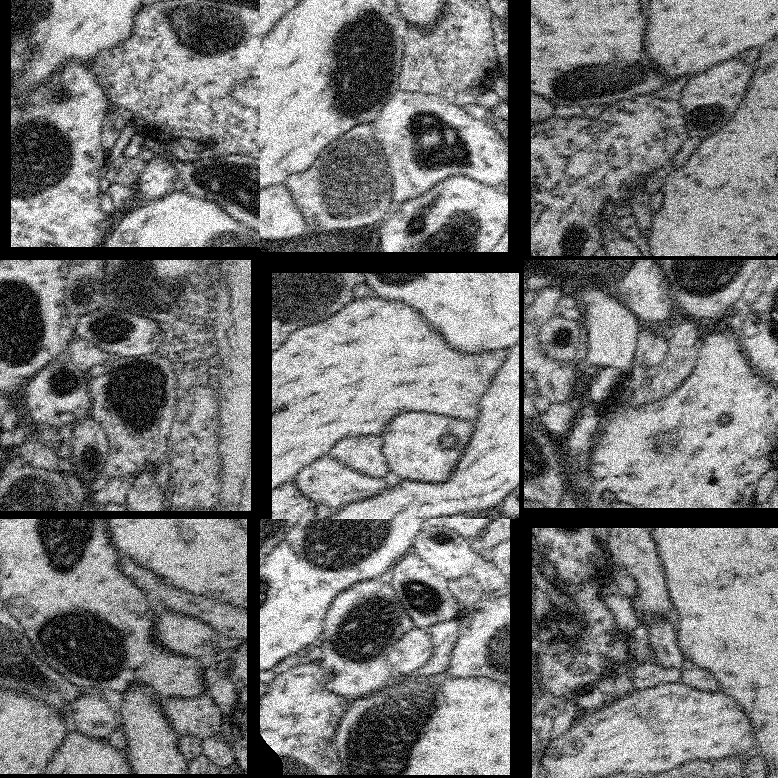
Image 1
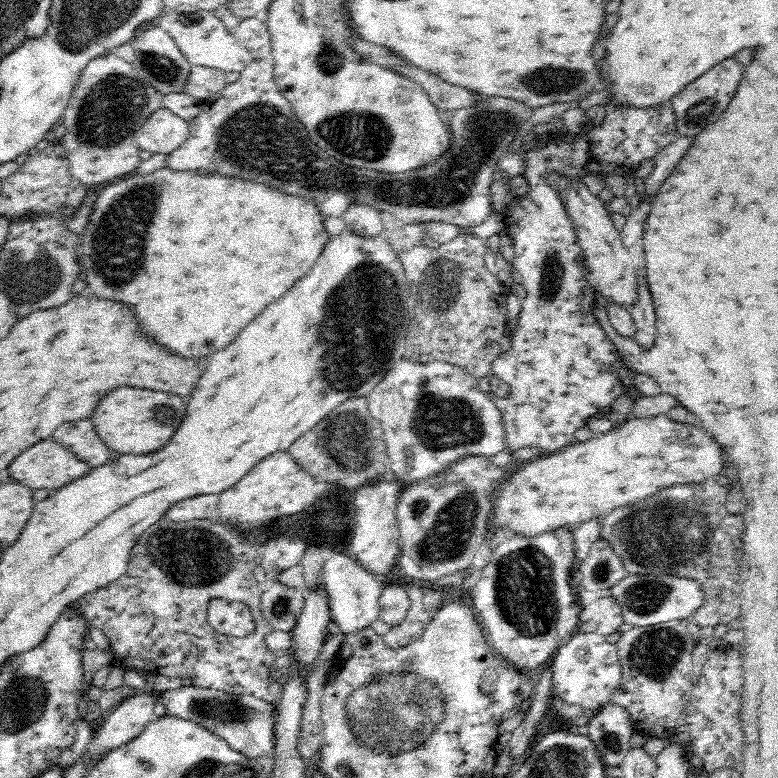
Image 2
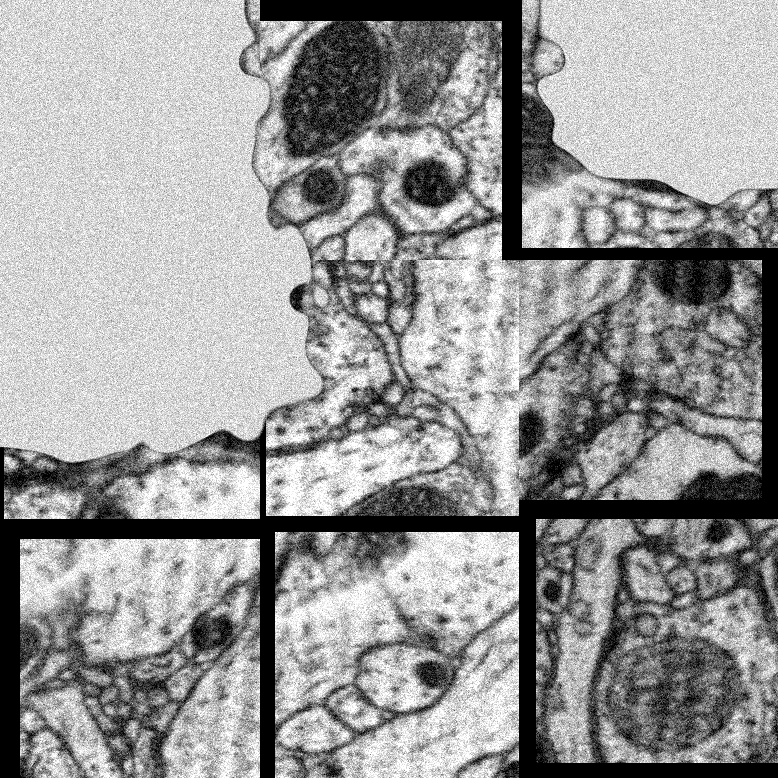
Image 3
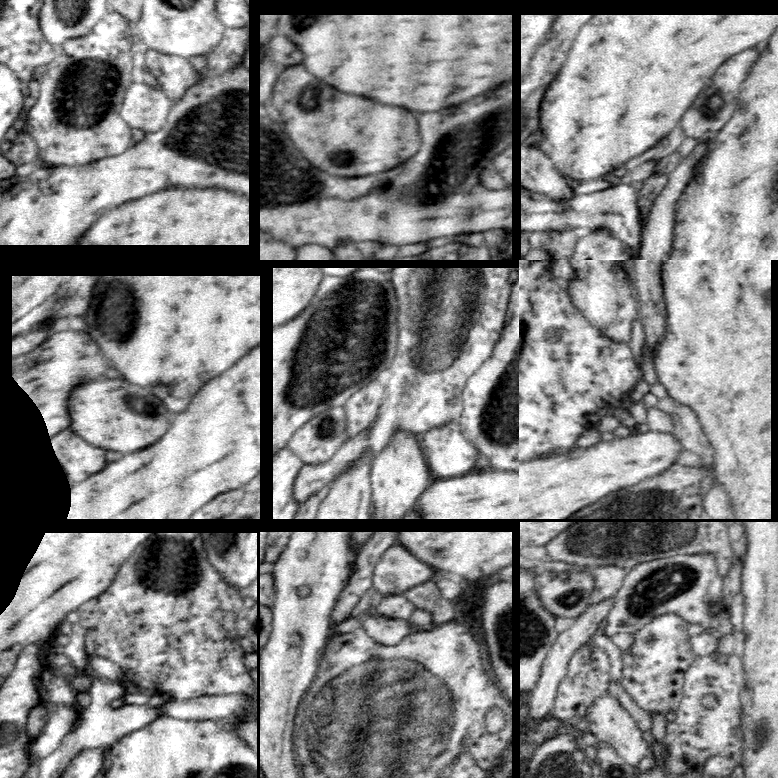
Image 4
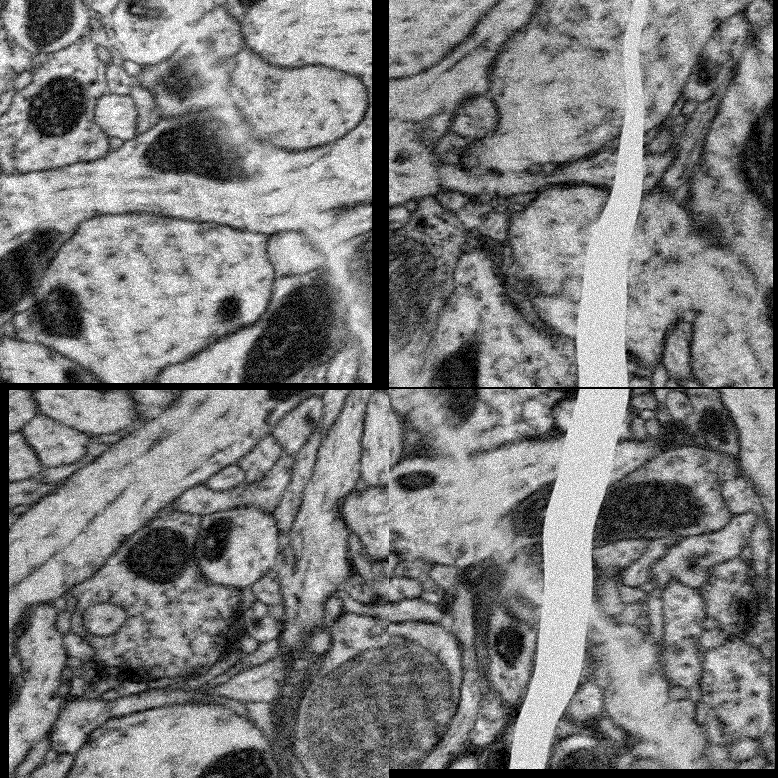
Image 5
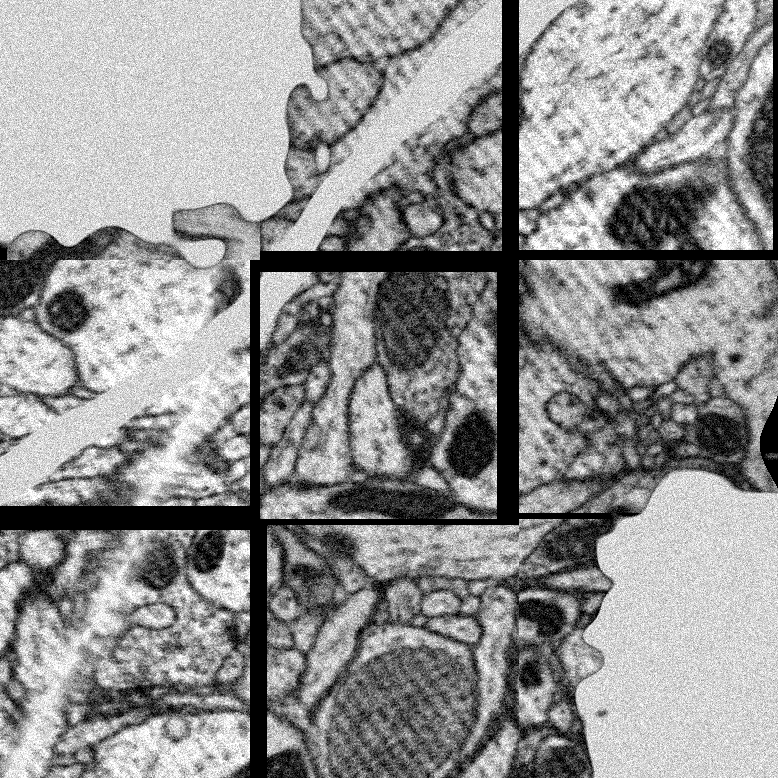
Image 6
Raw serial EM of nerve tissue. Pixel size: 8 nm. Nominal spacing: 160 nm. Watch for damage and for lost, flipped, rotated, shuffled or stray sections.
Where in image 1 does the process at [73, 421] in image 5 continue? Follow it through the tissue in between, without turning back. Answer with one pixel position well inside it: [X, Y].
[416, 447]

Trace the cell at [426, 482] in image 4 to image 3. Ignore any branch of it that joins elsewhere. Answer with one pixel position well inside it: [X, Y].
[370, 248]

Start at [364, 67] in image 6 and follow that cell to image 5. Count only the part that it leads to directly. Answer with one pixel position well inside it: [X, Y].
[301, 109]

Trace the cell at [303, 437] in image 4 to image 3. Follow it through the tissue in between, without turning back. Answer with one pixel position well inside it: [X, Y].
[320, 189]

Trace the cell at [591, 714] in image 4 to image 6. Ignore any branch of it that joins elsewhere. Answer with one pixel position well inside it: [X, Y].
[586, 658]

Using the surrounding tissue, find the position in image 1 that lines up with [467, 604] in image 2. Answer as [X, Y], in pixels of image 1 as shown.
[731, 334]

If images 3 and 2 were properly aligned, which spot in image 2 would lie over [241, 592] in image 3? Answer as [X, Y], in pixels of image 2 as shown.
[734, 57]

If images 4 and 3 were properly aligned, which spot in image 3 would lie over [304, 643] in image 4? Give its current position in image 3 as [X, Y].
[594, 611]

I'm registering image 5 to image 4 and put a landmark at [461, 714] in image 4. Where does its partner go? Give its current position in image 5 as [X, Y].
[459, 697]

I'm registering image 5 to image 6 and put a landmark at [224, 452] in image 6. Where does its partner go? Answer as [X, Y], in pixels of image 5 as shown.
[225, 470]

